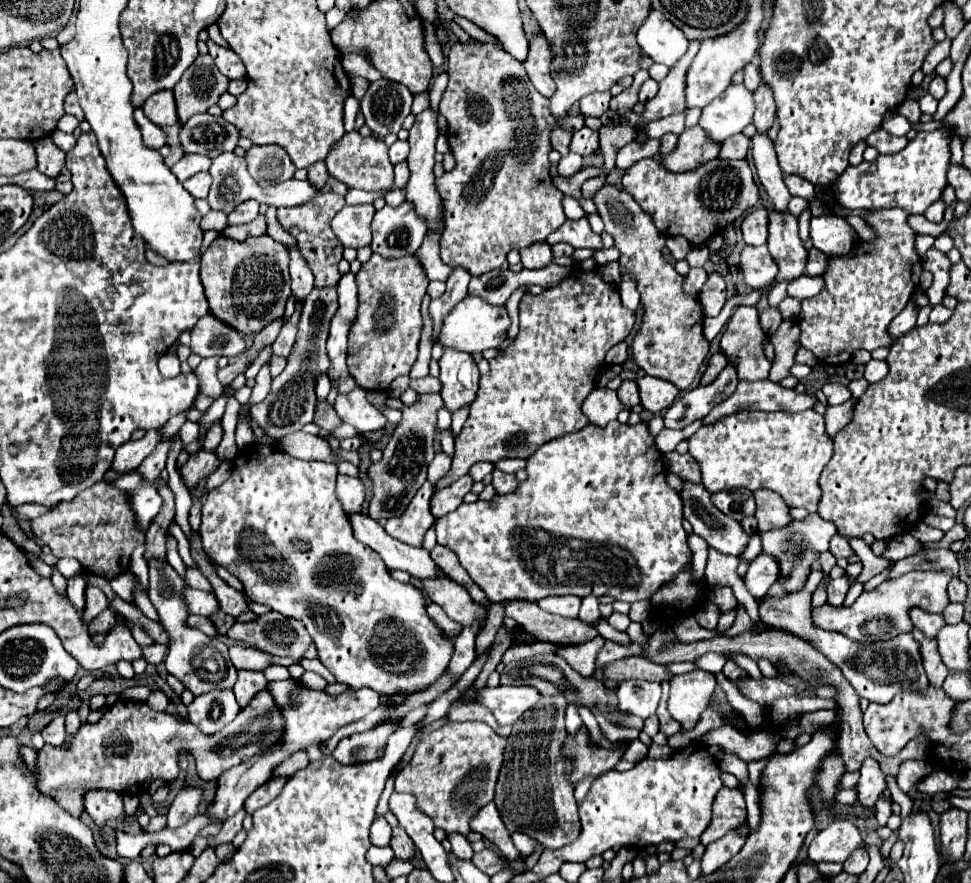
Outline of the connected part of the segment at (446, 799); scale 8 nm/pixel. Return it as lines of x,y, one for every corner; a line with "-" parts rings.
449,721
421,739
411,763
395,777
395,791
413,793
419,801
419,809
435,821
435,827
447,833
459,831
467,835
471,831
467,817
487,801
493,801
505,745
505,737
495,735
495,731
481,721

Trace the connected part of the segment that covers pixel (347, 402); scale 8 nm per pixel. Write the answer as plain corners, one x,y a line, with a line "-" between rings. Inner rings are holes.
361,387
359,393
347,393
347,397
337,397
333,407
339,419
353,425
359,433
371,433
387,425
387,419
367,401
365,389

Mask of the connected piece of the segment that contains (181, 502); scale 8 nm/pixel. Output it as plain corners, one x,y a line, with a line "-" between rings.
181,441
175,443
175,449
170,449
166,461
165,469
168,471
168,486
175,495
175,522
181,527
183,532
189,537
191,535
191,526
189,524
189,512
192,506
190,491
181,480
180,474
176,469
176,462
181,451

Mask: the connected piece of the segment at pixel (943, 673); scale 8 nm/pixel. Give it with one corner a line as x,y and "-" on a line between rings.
913,629
913,633
915,633
915,639
921,643
923,665
925,665
927,677
929,677
929,685
931,687
943,687
943,681
947,677
947,667
943,665
943,661
939,657
935,641
923,641
923,635
917,629

